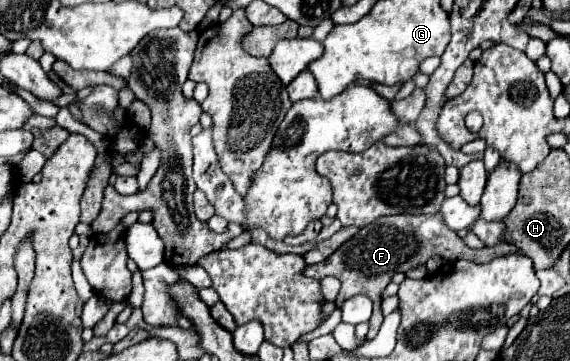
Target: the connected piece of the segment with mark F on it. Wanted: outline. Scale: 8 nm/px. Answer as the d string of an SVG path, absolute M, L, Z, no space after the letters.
M398 214L398 216L382 216L378 220L374 220L370 226L364 226L358 230L358 234L354 234L354 238L350 238L348 242L344 242L330 258L326 258L324 262L312 264L304 268L304 274L310 278L326 278L326 276L334 276L342 282L340 294L336 298L336 304L340 304L346 298L352 298L356 294L364 294L374 302L374 312L370 318L370 330L368 330L368 338L374 338L380 330L382 324L382 312L380 312L380 292L390 284L392 276L396 272L408 272L414 266L426 264L426 260L434 254L440 256L448 256L450 260L472 260L476 264L486 264L498 256L506 256L506 254L514 254L518 252L516 246L500 242L498 246L488 246L482 250L472 250L464 244L464 240L450 230L444 222L440 214L422 214L422 216L412 216L412 214Z

